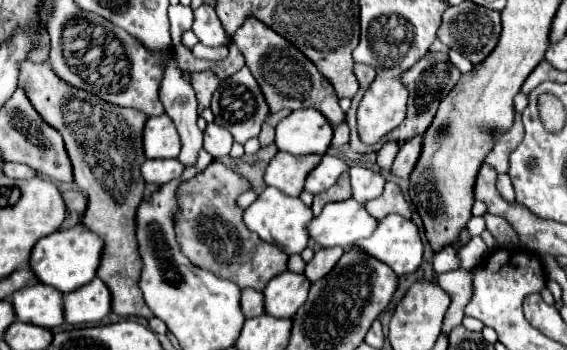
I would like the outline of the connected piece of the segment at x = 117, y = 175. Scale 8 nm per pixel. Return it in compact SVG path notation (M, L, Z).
M24 60L24 64L20 64L18 86L24 88L36 112L64 138L68 158L72 160L74 182L88 198L82 222L104 240L104 252L96 276L110 288L112 312L118 316L150 318L152 312L138 288L142 260L134 236L134 216L144 194L140 164L146 160L142 152L142 128L146 116L138 110L108 104L86 90L64 84L48 62L36 64Z

